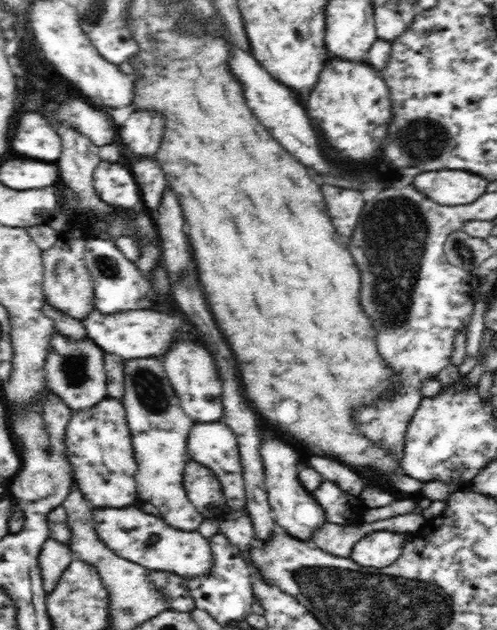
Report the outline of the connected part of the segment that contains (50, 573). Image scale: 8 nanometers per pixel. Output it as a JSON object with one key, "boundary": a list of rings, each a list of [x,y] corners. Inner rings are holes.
{"boundary":[[[51,537],[43,542],[38,563],[41,569],[43,588],[47,594],[51,594],[51,591],[57,586],[58,580],[73,559],[73,552],[66,544]]]}

